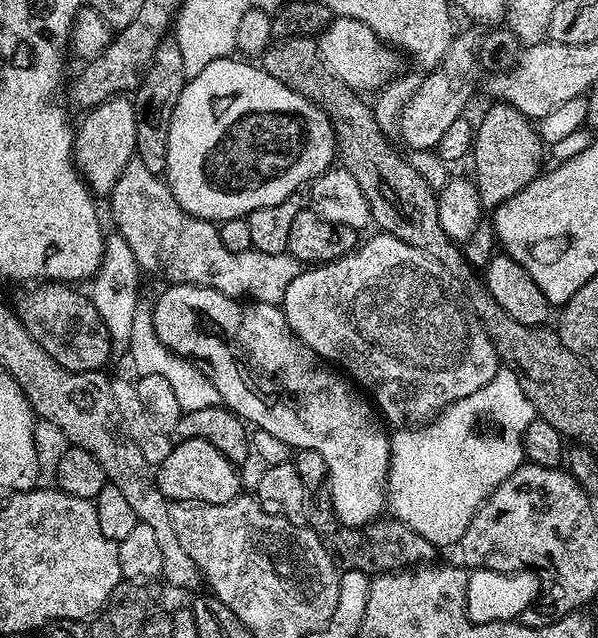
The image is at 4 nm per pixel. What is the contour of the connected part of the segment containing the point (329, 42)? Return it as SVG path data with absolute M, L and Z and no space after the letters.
M340 16L332 19L331 23L318 33L317 52L329 68L341 78L341 82L345 82L360 94L382 90L397 76L396 53L384 44L383 39L376 32L369 30L365 22L357 22L353 18Z

